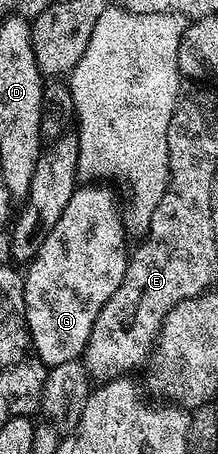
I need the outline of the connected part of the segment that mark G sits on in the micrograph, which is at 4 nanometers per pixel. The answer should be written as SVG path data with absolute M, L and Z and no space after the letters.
M77 188L70 203L66 203L58 223L54 223L54 227L40 244L40 250L27 266L29 269L24 277L24 302L28 329L32 332L36 353L45 366L75 361L83 354L94 327L94 319L98 319L98 311L106 307L106 299L110 299L110 295L118 291L130 260L130 249L124 246L124 229L126 230L126 225L122 220L121 210L120 213L116 210L116 205L106 190Z

